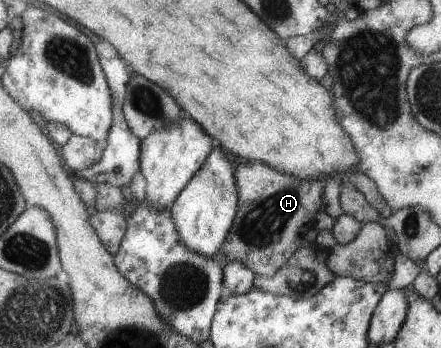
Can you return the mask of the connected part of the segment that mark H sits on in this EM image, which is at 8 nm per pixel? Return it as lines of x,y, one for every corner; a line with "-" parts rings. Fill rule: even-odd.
261,162
239,163
235,167
235,181
238,186
238,207
234,215
230,231
226,233
225,242
214,253
213,260
222,267
227,262
238,261
250,269
255,276
273,276
279,268
293,255
299,243
299,237
308,231
307,223
311,221
313,213
321,205
321,182
317,180
302,180
292,175
273,169

